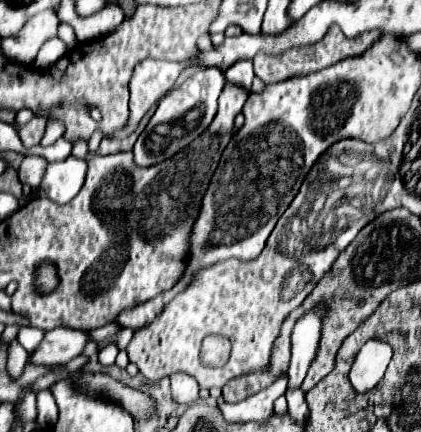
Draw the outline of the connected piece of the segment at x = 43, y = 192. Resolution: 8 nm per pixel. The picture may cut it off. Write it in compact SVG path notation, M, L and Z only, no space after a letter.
M68 157L58 163L48 163L42 183L36 189L36 197L52 199L58 205L72 201L82 189L86 177L86 161Z

